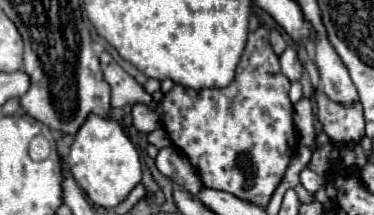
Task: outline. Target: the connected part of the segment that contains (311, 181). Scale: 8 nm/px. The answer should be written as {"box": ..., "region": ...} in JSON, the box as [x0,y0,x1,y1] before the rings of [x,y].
{"box":[300,168,324,194],"region":[[[304,168],[304,170],[300,172],[300,184],[302,184],[310,194],[316,194],[316,190],[324,184],[324,178],[322,178],[322,176],[318,176],[316,172],[312,172],[312,170]]]}

